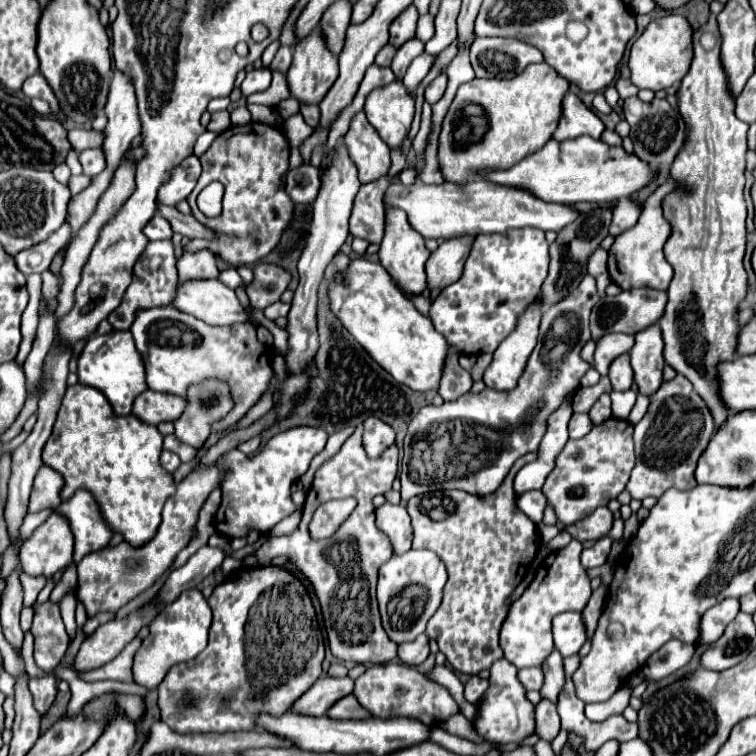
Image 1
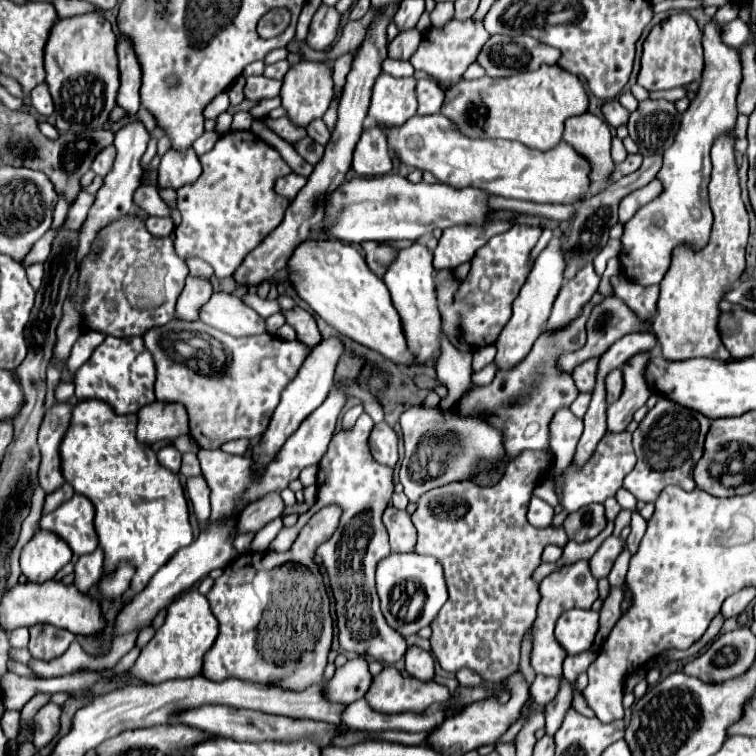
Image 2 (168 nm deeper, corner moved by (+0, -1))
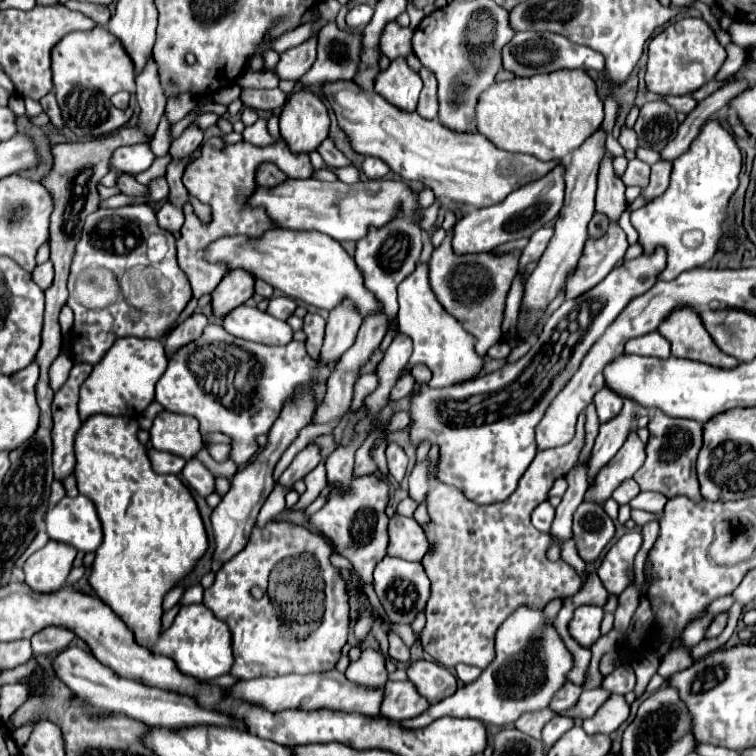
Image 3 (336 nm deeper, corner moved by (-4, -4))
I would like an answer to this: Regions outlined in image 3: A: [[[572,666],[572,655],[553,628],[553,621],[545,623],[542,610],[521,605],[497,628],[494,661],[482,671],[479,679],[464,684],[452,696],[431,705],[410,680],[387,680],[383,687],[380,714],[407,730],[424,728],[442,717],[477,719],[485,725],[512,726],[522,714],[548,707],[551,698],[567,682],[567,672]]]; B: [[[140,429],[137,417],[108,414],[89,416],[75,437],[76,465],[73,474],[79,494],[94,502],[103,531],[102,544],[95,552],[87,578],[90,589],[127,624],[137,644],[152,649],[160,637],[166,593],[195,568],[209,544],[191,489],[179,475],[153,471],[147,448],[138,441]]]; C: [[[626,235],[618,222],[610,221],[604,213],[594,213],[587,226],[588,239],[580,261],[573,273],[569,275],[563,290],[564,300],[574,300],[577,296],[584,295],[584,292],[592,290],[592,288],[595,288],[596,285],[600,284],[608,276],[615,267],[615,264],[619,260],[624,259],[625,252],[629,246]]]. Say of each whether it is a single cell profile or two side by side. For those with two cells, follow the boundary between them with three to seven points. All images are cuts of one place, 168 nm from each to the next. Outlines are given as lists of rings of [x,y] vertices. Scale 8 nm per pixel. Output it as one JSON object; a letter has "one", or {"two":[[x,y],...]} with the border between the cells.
{"A":{"two":[[430,707],[411,718],[394,721]]},"B":"one","C":{"two":[[612,222],[598,238],[588,239]]}}

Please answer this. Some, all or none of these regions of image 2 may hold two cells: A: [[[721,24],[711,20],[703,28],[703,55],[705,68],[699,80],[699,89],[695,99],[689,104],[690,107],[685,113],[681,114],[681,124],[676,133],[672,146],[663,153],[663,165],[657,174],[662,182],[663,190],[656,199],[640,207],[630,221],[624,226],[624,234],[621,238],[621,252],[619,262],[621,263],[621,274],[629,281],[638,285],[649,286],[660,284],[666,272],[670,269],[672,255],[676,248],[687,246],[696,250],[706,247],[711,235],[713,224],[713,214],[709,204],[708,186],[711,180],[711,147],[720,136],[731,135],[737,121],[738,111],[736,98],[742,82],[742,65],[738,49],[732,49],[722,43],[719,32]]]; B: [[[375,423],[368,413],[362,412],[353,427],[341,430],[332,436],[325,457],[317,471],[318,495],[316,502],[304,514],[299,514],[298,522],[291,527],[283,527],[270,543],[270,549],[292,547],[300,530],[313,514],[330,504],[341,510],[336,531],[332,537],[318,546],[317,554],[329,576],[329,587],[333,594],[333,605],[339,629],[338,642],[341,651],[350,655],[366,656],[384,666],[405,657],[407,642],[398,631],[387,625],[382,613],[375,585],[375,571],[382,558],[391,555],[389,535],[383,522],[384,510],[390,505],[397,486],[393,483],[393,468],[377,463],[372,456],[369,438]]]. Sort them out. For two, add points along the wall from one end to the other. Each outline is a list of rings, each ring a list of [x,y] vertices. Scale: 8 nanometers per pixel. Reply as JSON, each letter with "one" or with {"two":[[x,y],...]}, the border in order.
{"A":"one","B":"one"}

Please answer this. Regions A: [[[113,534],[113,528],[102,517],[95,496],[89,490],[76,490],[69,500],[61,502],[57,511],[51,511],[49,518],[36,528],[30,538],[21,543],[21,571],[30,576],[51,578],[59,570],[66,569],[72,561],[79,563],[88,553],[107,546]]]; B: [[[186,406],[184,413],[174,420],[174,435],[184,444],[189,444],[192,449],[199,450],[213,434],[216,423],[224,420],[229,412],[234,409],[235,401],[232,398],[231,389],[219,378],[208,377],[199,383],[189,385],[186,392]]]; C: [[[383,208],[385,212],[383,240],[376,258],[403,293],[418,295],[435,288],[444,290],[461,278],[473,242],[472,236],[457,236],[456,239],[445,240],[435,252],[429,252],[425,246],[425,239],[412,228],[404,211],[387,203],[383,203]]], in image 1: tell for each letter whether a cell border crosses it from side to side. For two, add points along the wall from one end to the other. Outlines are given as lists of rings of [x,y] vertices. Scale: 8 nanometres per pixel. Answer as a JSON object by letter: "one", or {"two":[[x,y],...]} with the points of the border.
{"A":{"two":[[57,510],[67,520],[73,536],[73,560]]},"B":"one","C":{"two":[[431,252],[424,265],[426,287],[428,289]]}}

